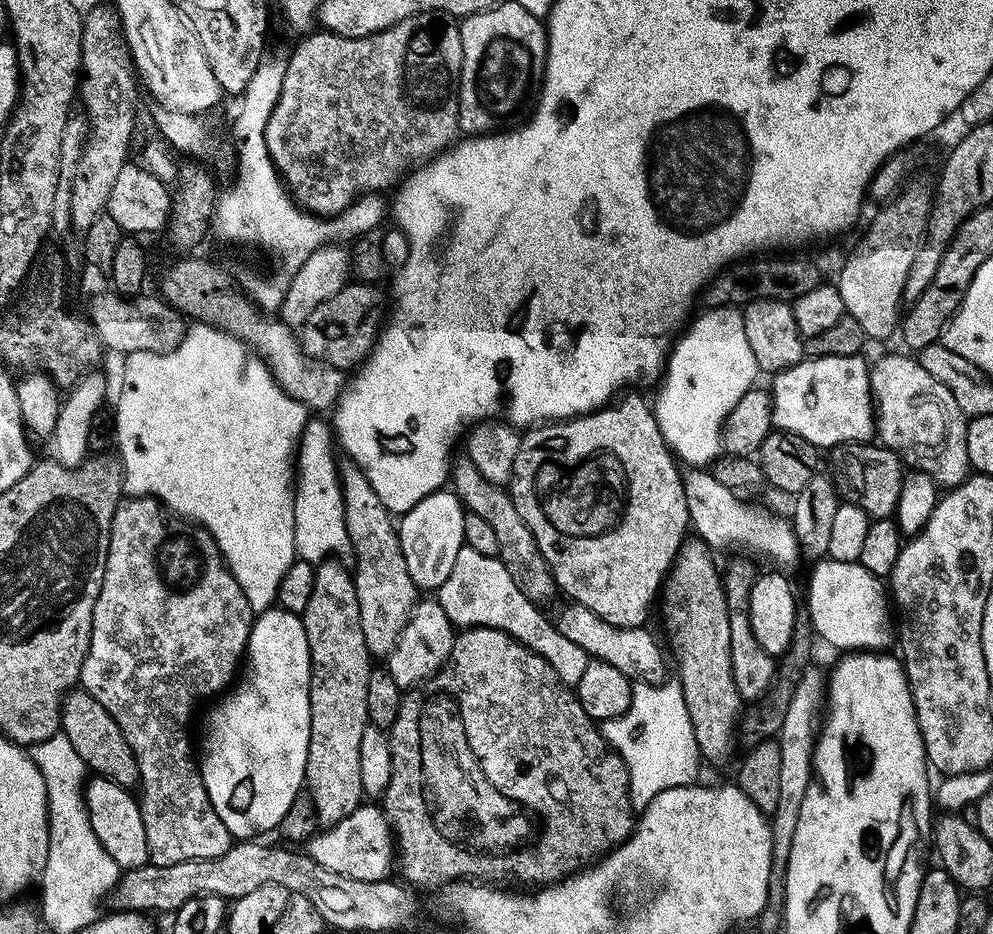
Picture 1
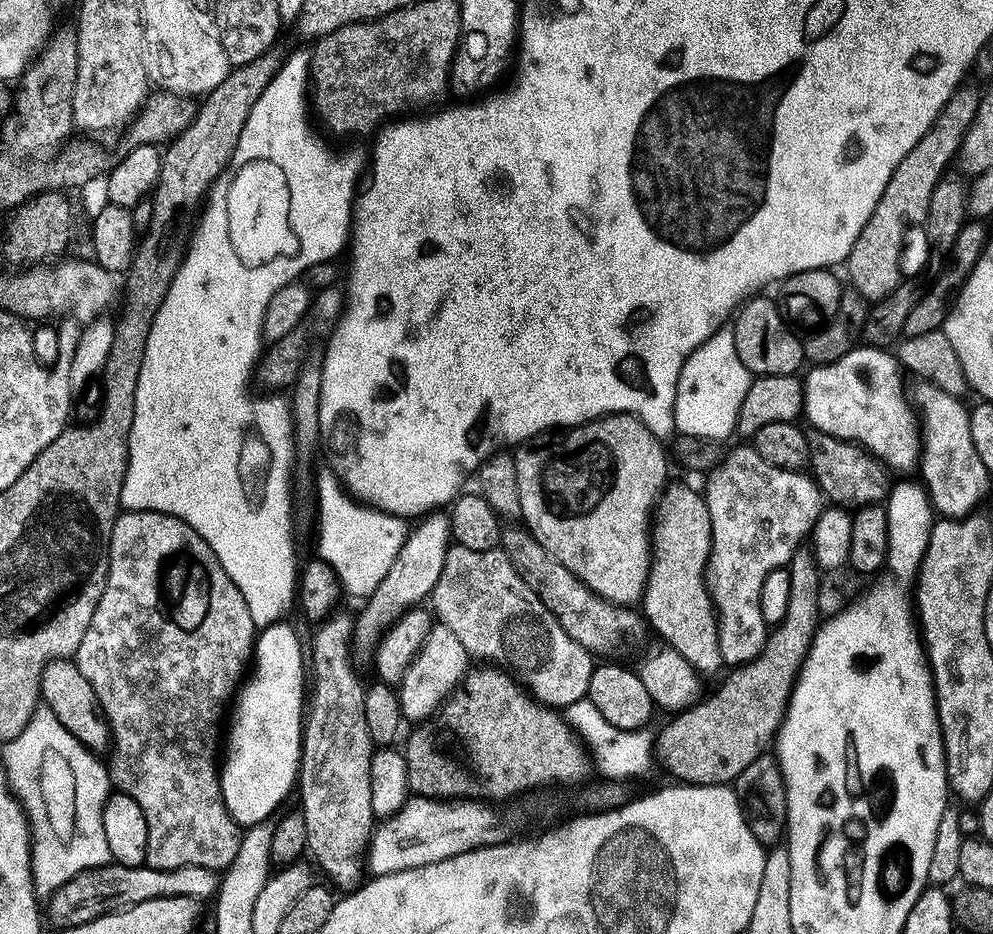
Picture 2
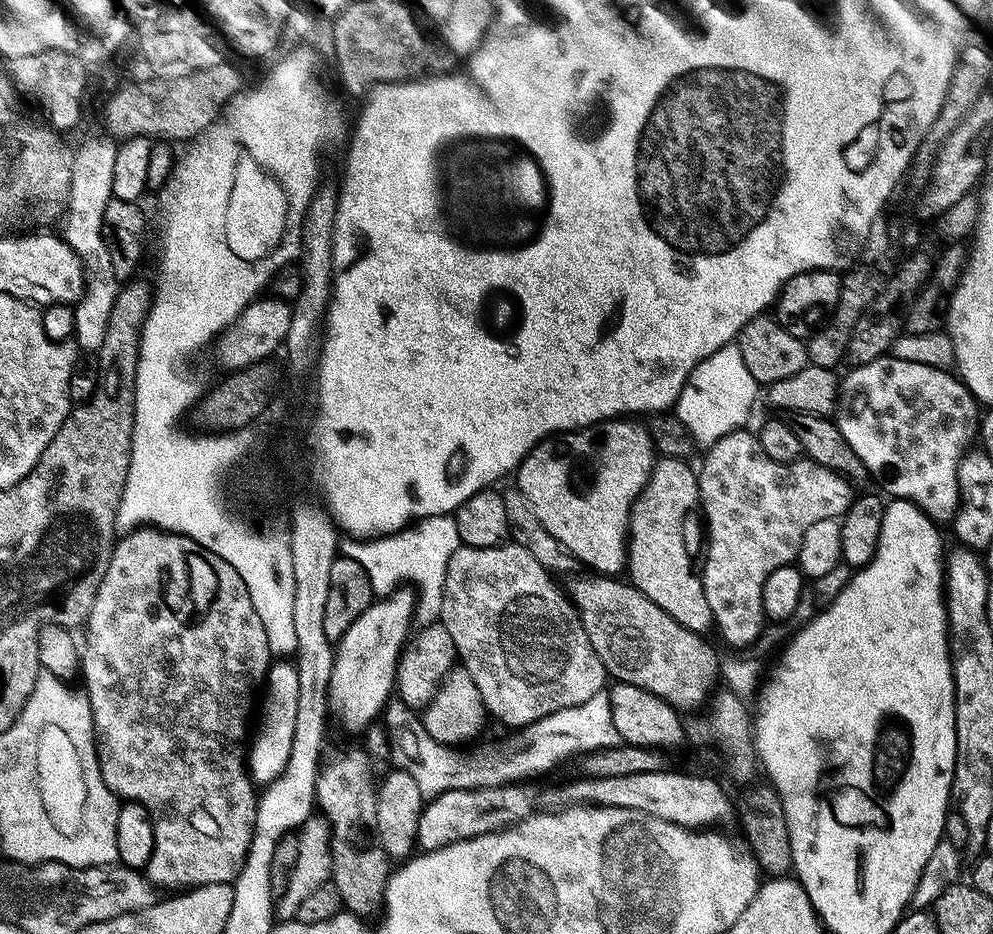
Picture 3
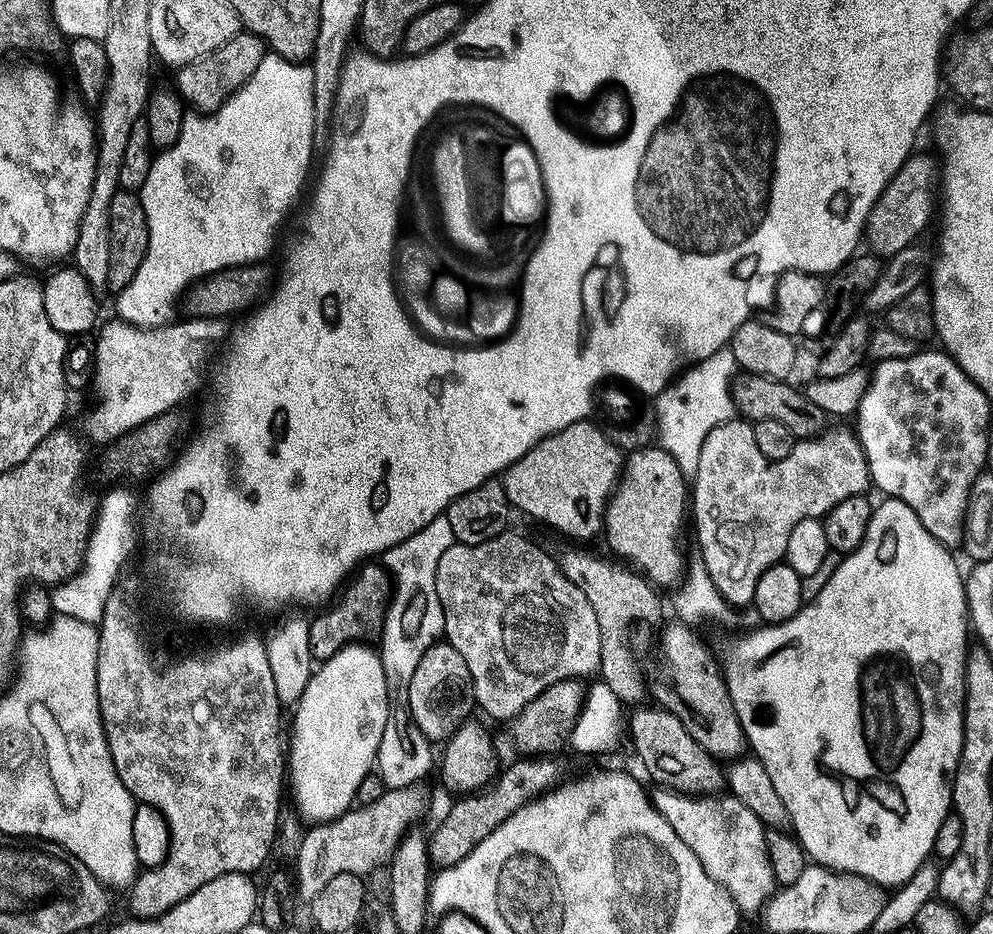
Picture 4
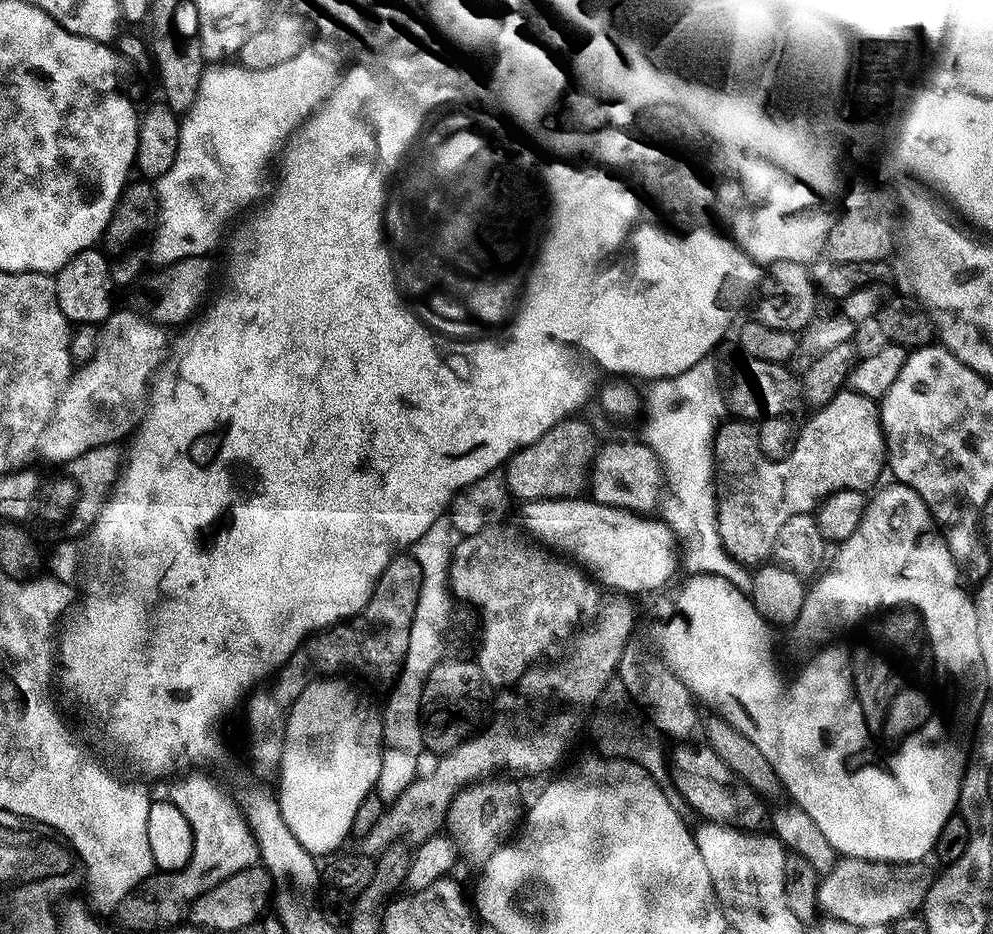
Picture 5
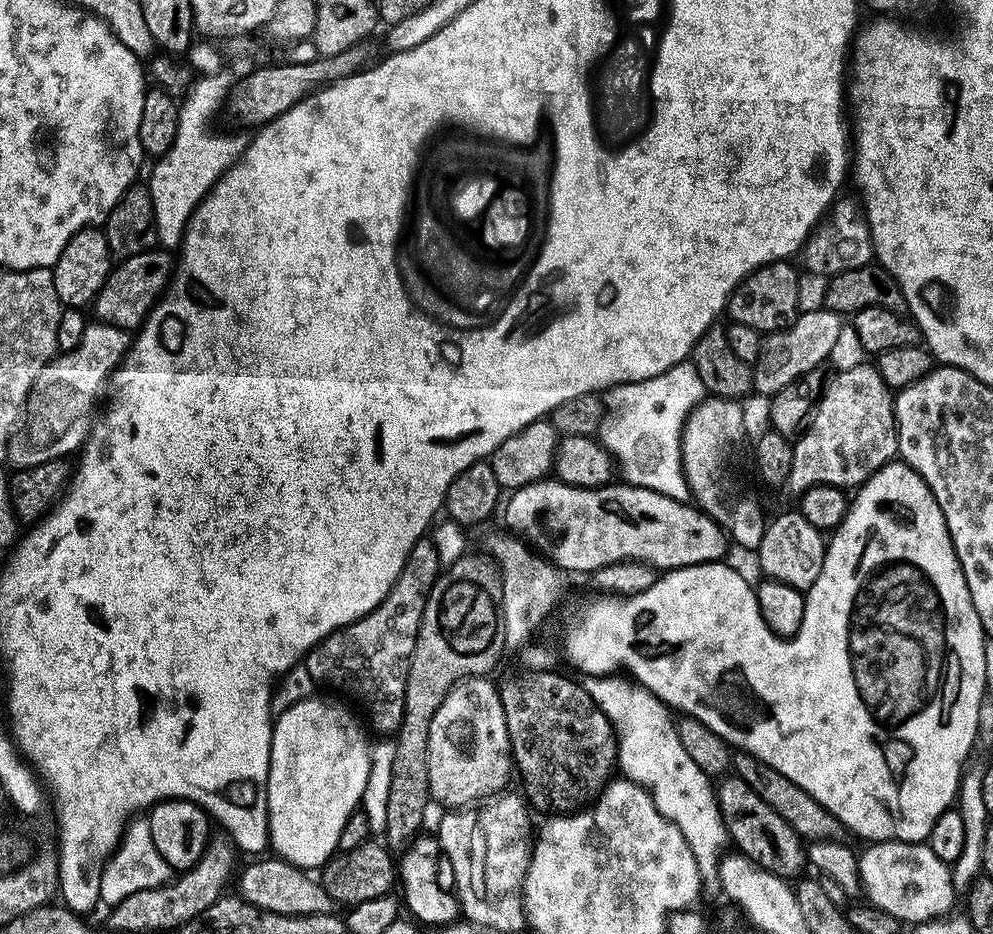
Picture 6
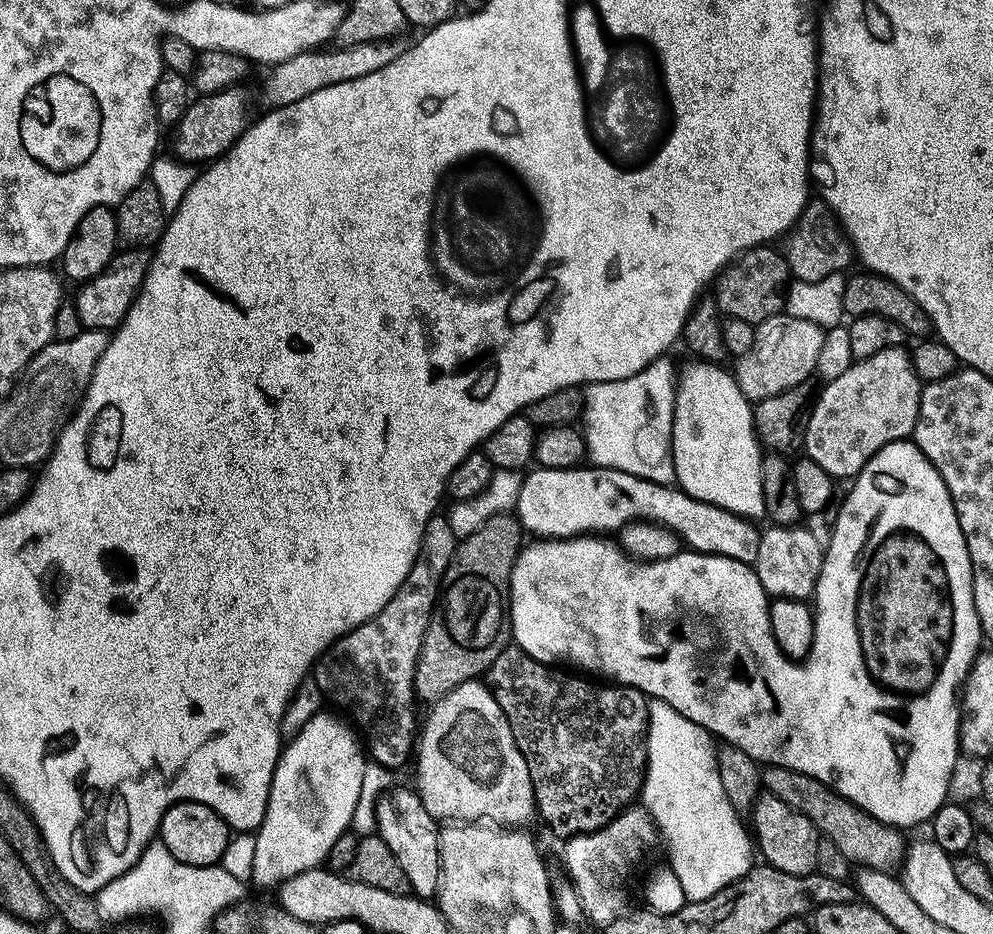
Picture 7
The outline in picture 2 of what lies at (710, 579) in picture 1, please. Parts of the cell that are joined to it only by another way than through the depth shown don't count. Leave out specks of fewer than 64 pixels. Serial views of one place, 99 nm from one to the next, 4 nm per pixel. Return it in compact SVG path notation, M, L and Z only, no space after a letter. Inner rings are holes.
M672 482L665 488L663 496L654 513L652 534L652 569L648 571L648 584L644 588L642 615L647 627L661 636L663 643L669 648L678 650L690 666L708 678L711 672L725 667L722 650L718 644L719 626L716 606L708 592L708 559L712 554L712 527L710 526L710 510L706 506L703 495L691 489L685 482Z

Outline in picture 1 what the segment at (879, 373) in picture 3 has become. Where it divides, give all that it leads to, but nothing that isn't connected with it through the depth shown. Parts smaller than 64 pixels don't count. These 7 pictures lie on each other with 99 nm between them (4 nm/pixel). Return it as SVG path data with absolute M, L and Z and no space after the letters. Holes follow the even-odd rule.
M814 356L771 377L772 423L793 432L821 450L835 444L863 441L874 432L874 401L869 361L859 356Z

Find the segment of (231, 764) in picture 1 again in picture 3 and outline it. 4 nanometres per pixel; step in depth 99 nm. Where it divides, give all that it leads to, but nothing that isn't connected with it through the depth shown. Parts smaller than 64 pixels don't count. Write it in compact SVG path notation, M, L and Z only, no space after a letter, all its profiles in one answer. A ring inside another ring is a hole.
M276 662L268 669L266 685L268 684L268 697L264 700L264 717L260 720L260 729L252 740L252 749L246 752L246 768L257 785L267 786L276 780L290 758L290 742L294 742L294 718L298 714L298 674L295 663Z

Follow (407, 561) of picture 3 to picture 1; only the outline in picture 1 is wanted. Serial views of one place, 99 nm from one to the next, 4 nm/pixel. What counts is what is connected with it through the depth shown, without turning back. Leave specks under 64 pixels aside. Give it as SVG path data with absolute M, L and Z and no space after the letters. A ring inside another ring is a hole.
M311 417L304 425L297 447L293 492L295 550L299 559L310 561L314 566L324 559L347 555L351 551L344 520L339 467L332 456L331 444L334 444L331 425L321 417Z

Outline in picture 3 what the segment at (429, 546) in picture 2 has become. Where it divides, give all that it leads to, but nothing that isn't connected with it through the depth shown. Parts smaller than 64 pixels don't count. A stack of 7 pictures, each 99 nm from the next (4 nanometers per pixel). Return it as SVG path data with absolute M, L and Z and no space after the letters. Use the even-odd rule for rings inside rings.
M400 586L388 596L369 603L335 645L336 661L330 674L328 707L348 732L363 733L384 708L388 695L396 687L396 662L409 637L417 594L411 587Z

